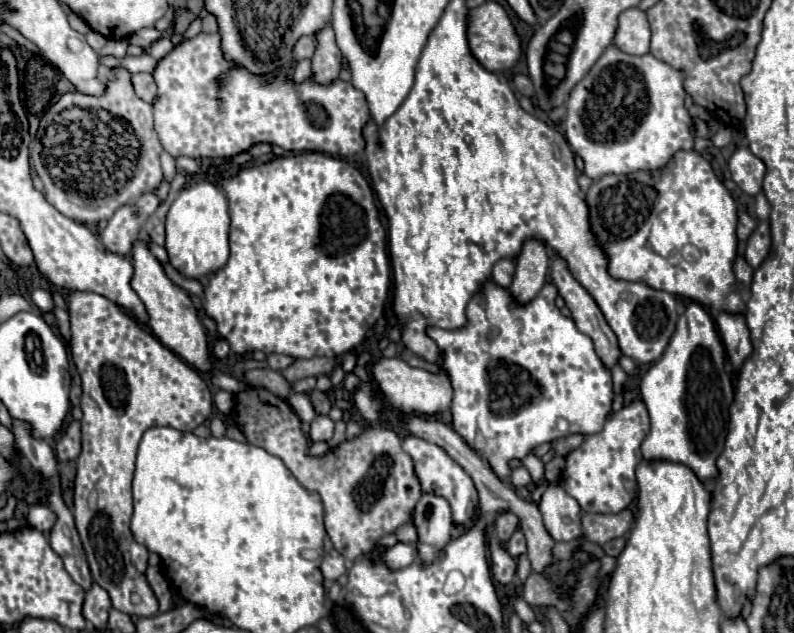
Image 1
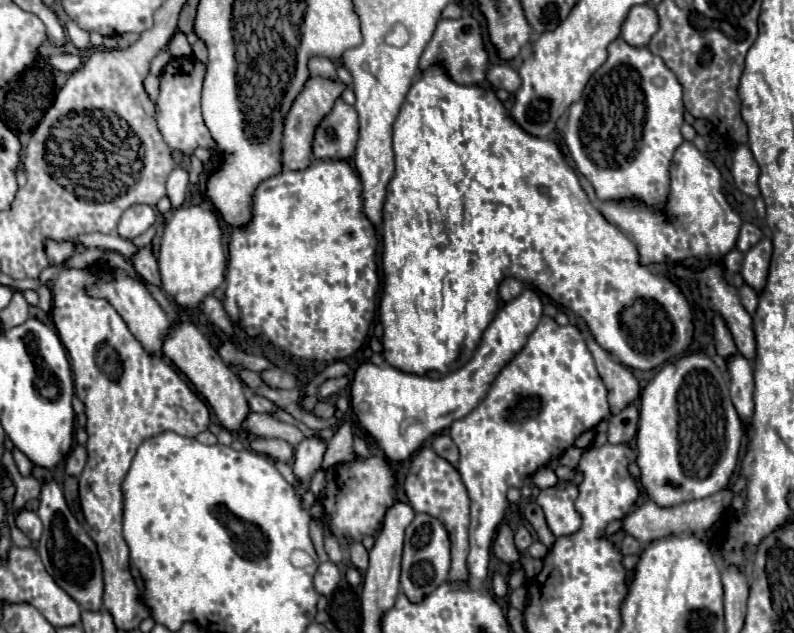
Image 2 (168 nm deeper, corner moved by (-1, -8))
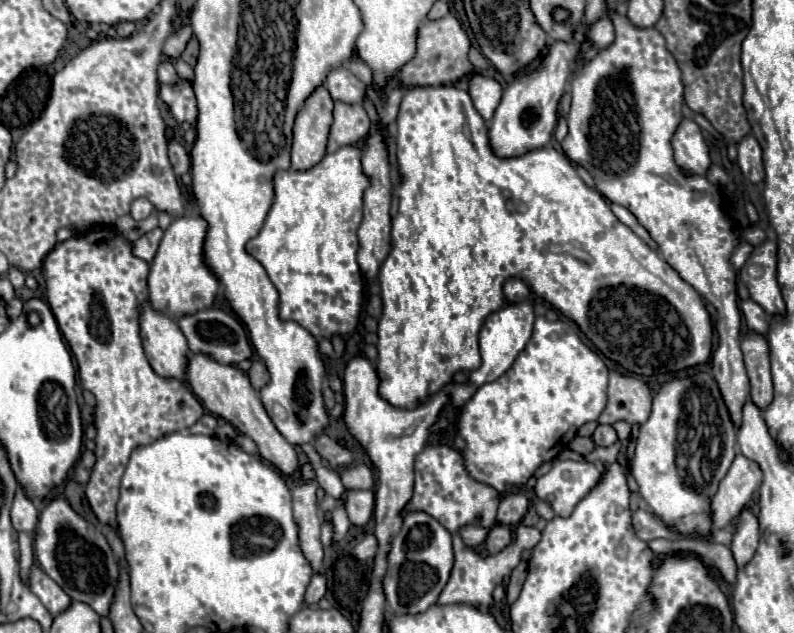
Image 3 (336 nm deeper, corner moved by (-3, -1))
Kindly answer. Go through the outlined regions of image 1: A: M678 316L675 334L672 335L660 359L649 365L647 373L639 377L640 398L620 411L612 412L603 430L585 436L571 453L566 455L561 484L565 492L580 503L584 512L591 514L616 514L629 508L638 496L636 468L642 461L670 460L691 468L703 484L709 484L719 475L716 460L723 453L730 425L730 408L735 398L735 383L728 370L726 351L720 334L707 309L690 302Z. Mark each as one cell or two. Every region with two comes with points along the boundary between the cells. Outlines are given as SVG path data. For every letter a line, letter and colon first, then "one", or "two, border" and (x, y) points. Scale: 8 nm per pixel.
A: two, border (639, 398), (644, 404), (649, 420), (648, 431), (640, 445), (644, 460)

